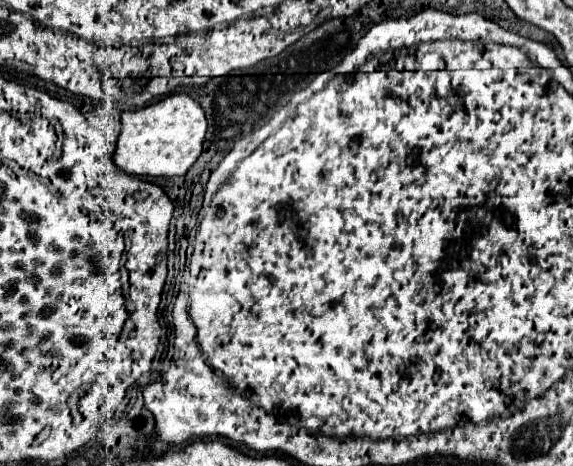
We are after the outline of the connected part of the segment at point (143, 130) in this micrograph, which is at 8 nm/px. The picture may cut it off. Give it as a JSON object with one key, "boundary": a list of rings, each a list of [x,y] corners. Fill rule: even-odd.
{"boundary":[[[171,94],[143,110],[121,114],[115,164],[133,176],[185,176],[203,150],[207,120],[201,106],[187,94]]]}

